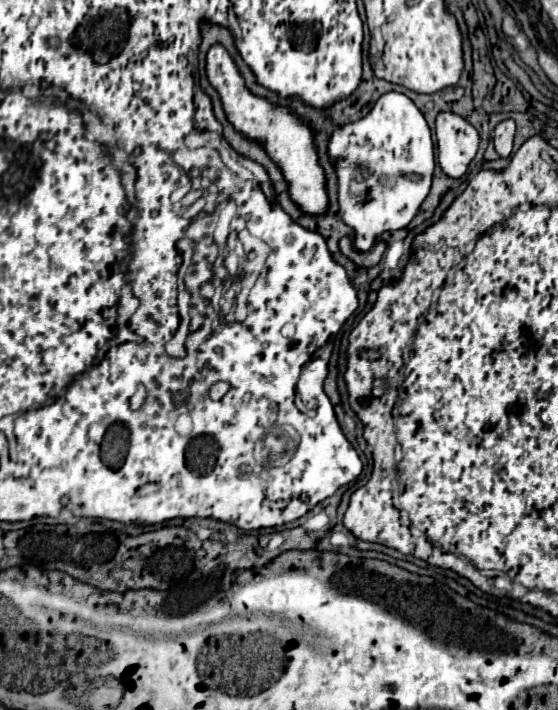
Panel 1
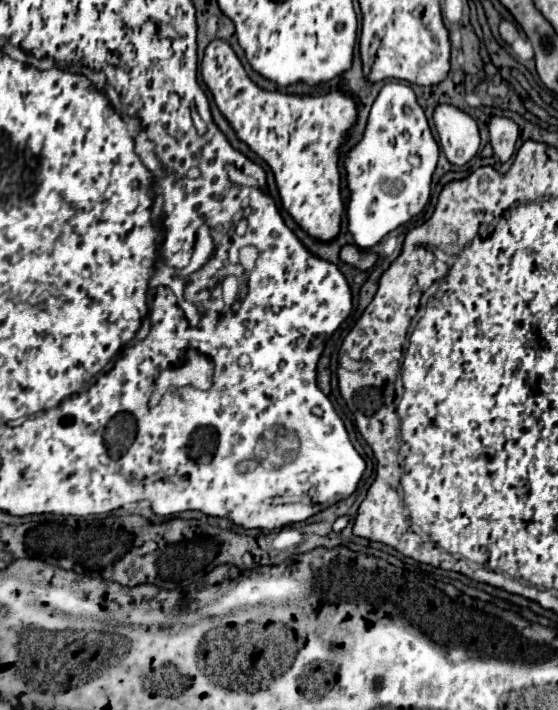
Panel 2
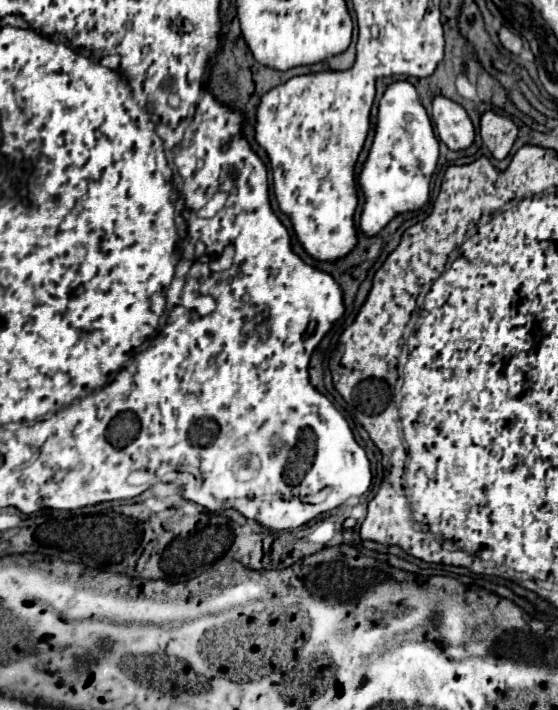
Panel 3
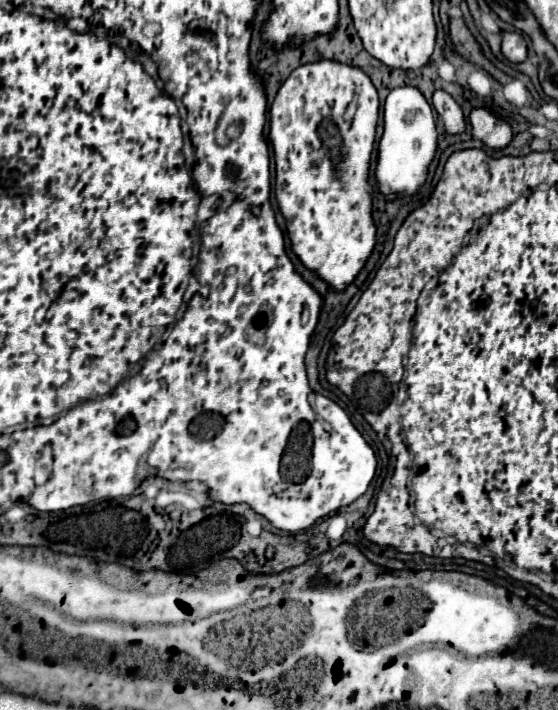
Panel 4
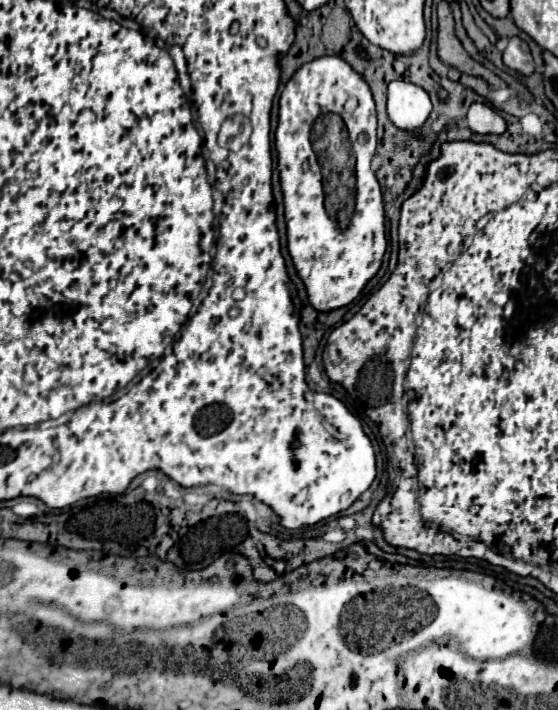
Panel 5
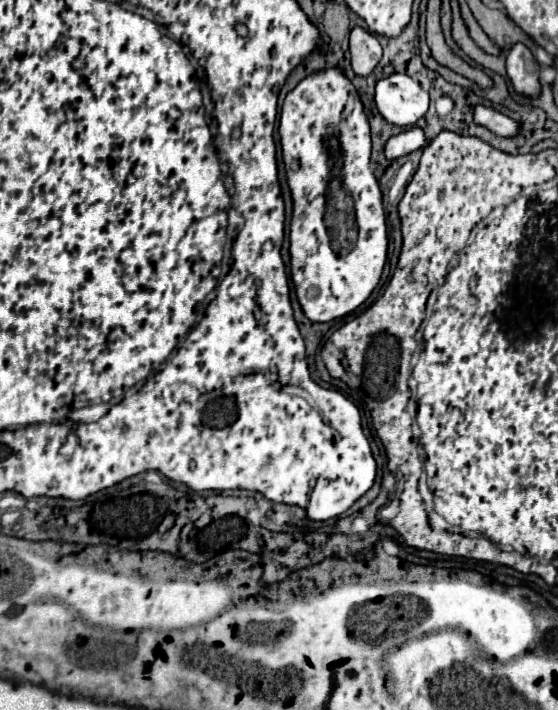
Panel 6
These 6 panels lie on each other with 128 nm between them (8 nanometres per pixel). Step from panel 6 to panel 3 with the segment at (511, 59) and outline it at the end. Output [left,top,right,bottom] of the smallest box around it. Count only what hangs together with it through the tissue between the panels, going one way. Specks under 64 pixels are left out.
[498,26,522,54]

